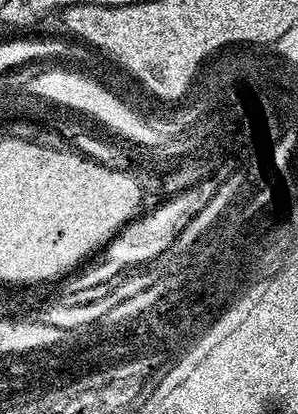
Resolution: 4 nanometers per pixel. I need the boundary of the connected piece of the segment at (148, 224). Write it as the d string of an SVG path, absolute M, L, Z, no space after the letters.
M185 184L180 192L162 200L155 208L149 208L143 215L129 221L116 234L116 244L112 245L112 249L107 249L91 263L83 266L82 279L77 283L77 290L84 291L84 289L94 288L95 285L108 285L119 273L124 273L135 265L144 265L147 261L155 262L159 259L175 243L176 237L186 231L187 225L197 220L200 217L199 213L204 213L209 208L204 201L188 201L188 209L184 209L184 197L188 197L188 193L192 191L193 184Z

